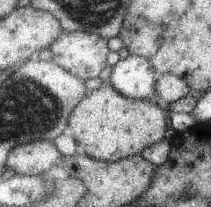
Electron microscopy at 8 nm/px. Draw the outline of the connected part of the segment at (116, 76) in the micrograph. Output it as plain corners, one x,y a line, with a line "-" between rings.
130,54
113,65
107,82
126,97
154,101
167,110
169,105
156,93
156,83
160,76
161,73
149,57

